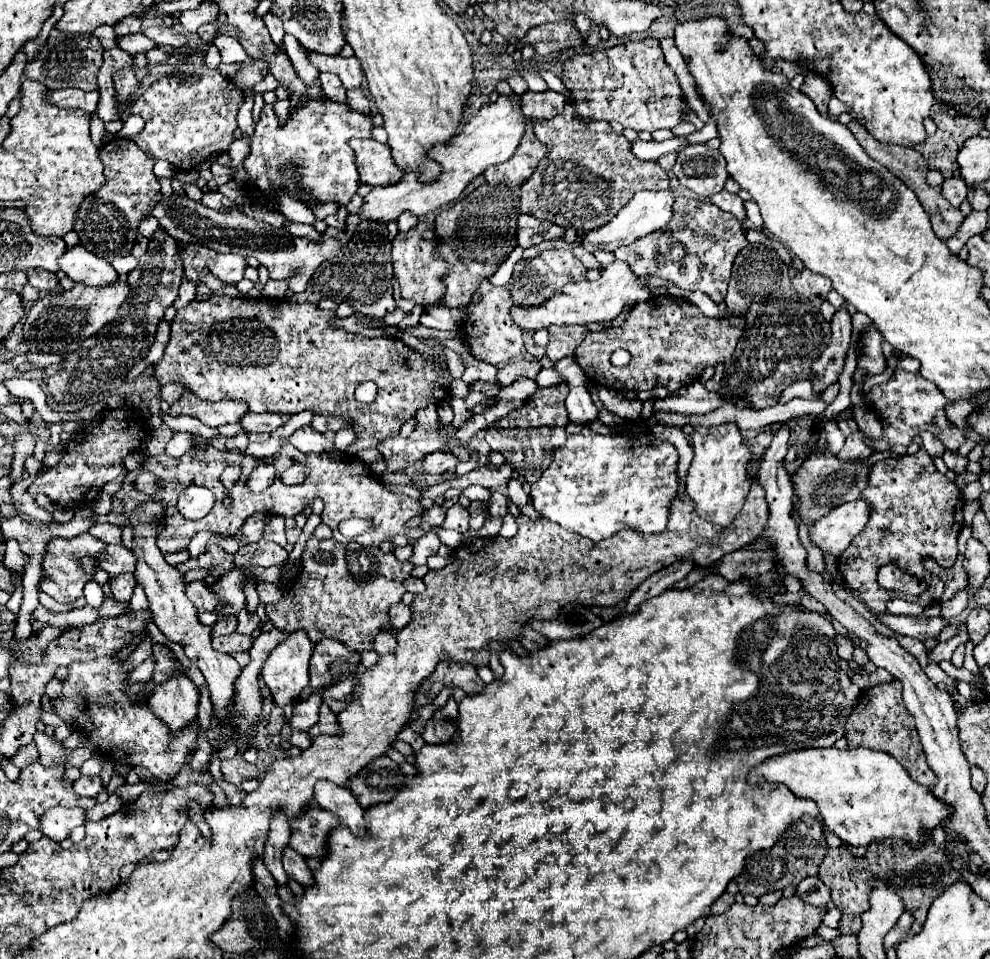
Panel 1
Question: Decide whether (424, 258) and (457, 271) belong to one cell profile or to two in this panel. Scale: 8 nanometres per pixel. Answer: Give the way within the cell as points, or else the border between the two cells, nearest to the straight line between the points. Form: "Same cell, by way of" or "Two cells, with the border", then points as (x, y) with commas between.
Two cells, with the border (439, 243), (439, 245), (435, 247), (435, 253), (440, 258), (442, 258), (442, 260), (445, 260), (448, 265), (448, 271), (443, 275), (445, 288)

